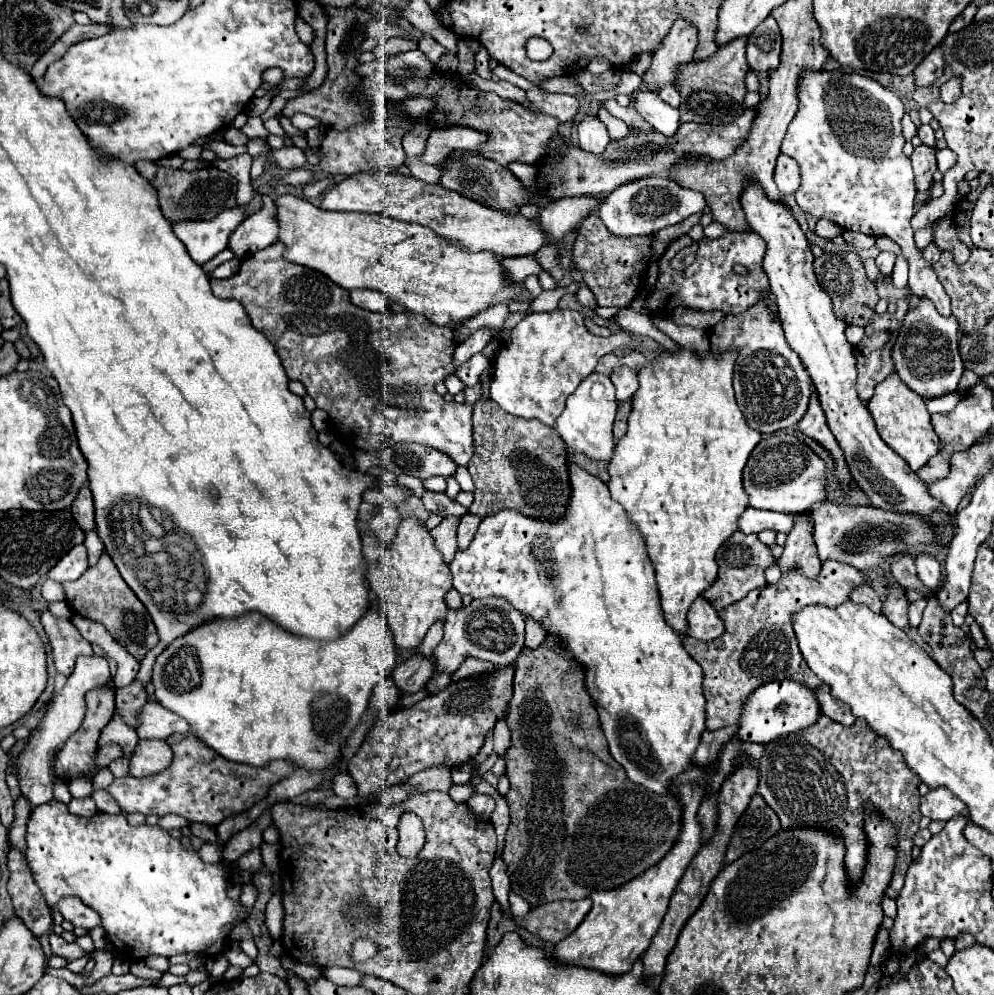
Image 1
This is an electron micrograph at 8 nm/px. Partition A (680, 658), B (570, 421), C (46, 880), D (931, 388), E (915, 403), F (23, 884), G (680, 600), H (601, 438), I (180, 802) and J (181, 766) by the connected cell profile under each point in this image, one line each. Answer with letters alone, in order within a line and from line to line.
A
B H
C
D
E
F
G
I J

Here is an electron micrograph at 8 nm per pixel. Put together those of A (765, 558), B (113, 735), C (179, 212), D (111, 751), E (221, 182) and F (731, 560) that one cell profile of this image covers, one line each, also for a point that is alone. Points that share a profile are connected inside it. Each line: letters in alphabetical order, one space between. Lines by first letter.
A F
B
C E
D

